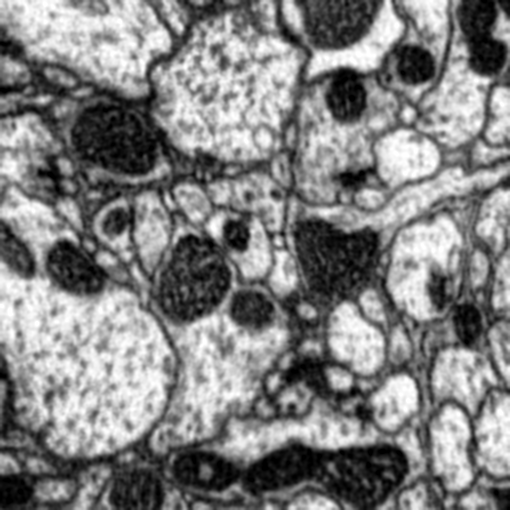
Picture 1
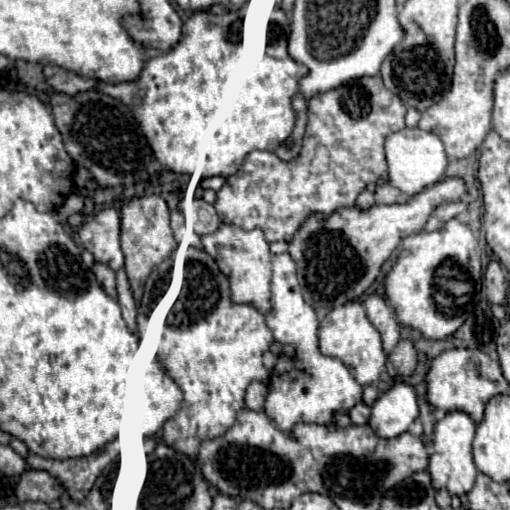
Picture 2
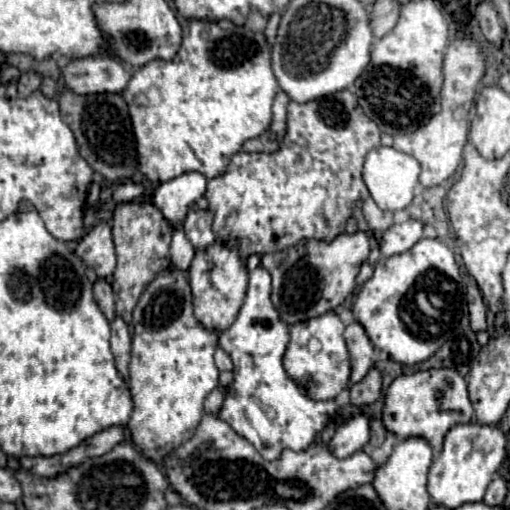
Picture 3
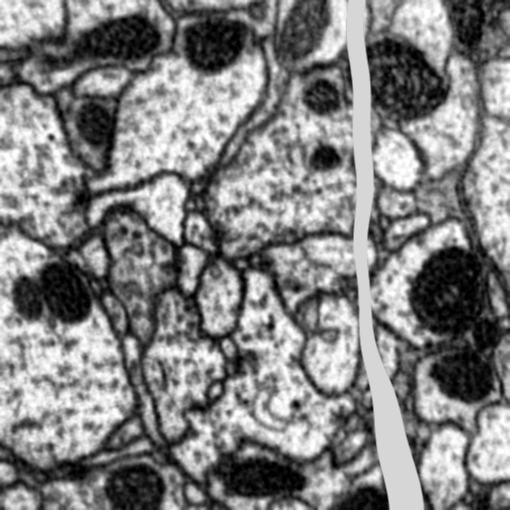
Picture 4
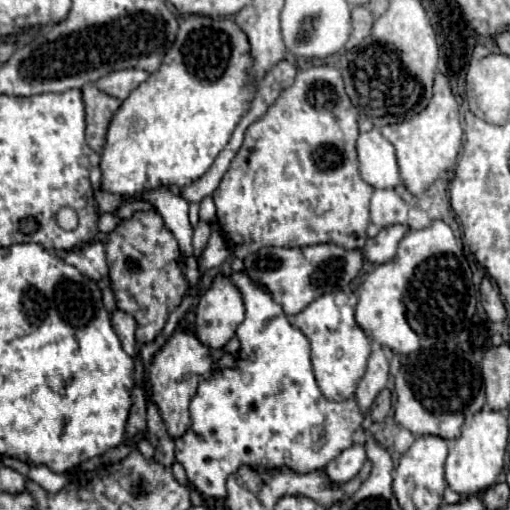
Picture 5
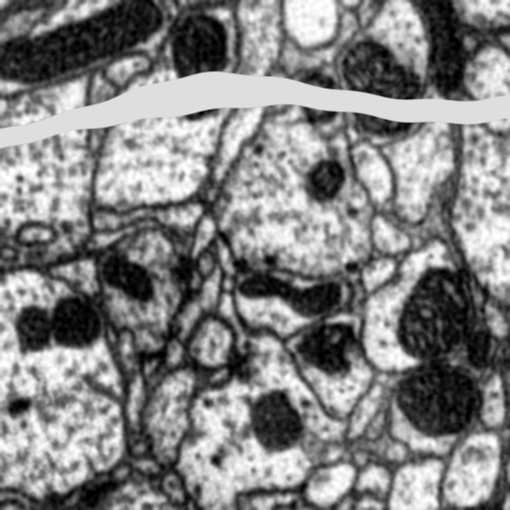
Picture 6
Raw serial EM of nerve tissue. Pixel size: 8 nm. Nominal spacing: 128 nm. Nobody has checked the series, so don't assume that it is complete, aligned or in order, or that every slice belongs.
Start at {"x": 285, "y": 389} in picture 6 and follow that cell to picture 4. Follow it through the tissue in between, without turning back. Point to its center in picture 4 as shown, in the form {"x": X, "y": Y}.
{"x": 271, "y": 344}

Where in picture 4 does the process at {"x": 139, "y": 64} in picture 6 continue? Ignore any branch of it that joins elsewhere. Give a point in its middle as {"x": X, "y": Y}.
{"x": 109, "y": 82}

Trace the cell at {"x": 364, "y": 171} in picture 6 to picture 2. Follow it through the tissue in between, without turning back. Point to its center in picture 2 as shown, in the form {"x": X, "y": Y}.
{"x": 417, "y": 159}

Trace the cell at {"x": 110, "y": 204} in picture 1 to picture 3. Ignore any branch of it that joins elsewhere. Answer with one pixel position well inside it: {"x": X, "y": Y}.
{"x": 96, "y": 249}

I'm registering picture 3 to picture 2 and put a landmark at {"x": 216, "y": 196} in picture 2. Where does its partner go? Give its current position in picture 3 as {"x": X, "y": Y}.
{"x": 212, "y": 196}

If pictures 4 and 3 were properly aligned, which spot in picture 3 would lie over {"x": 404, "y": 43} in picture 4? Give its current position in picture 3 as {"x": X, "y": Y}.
{"x": 392, "y": 64}

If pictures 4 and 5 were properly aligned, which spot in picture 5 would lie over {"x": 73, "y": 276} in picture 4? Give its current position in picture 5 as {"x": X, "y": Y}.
{"x": 80, "y": 275}

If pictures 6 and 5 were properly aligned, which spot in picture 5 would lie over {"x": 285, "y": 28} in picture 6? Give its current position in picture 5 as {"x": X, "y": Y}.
{"x": 286, "y": 38}

